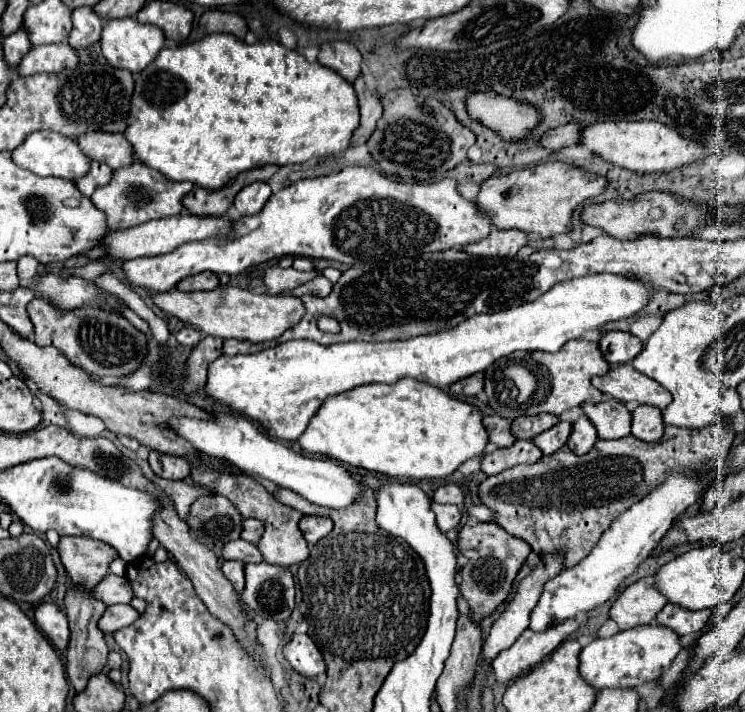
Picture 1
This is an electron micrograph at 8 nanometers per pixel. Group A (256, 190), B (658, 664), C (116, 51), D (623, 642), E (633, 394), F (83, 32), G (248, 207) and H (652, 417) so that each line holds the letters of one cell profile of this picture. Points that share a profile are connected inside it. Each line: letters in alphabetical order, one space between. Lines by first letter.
A G
B D
C
E
F
H

